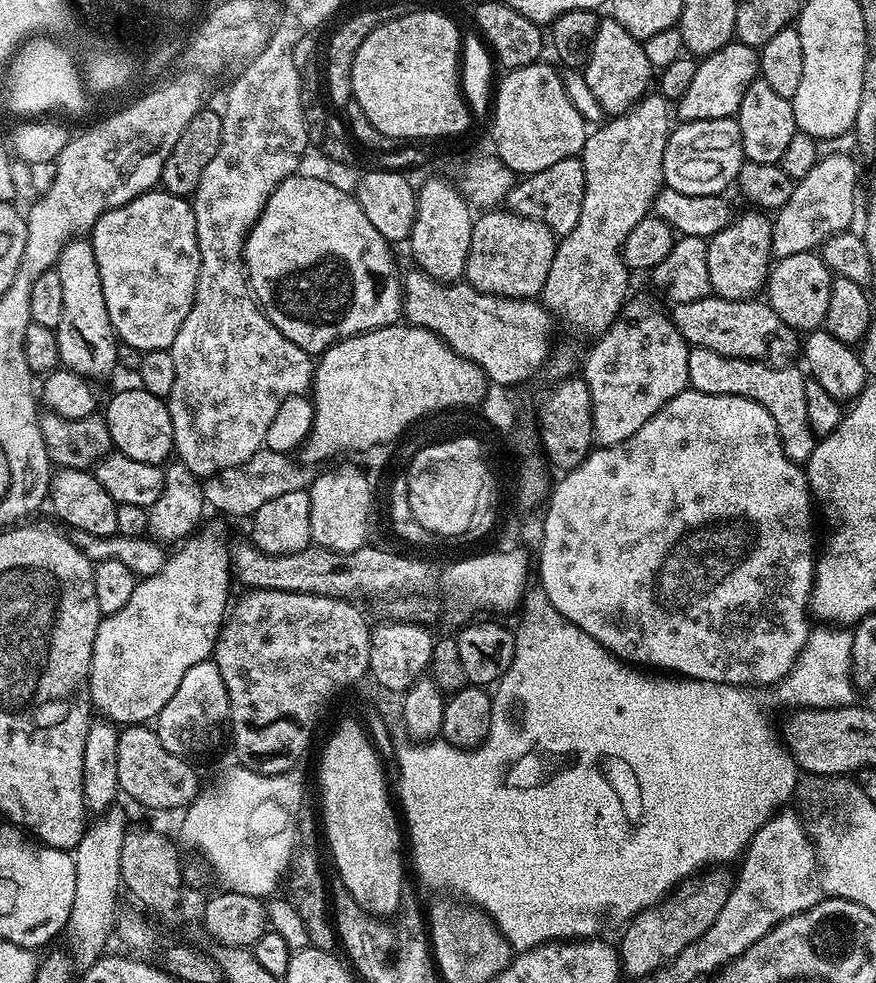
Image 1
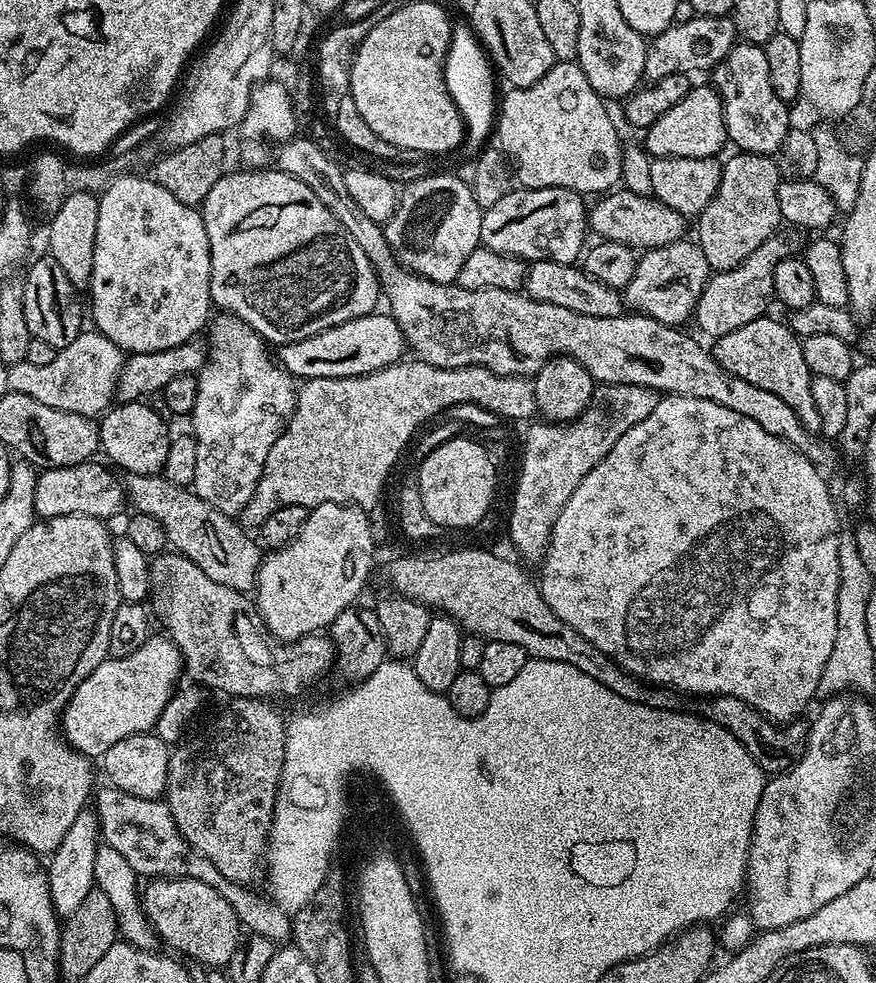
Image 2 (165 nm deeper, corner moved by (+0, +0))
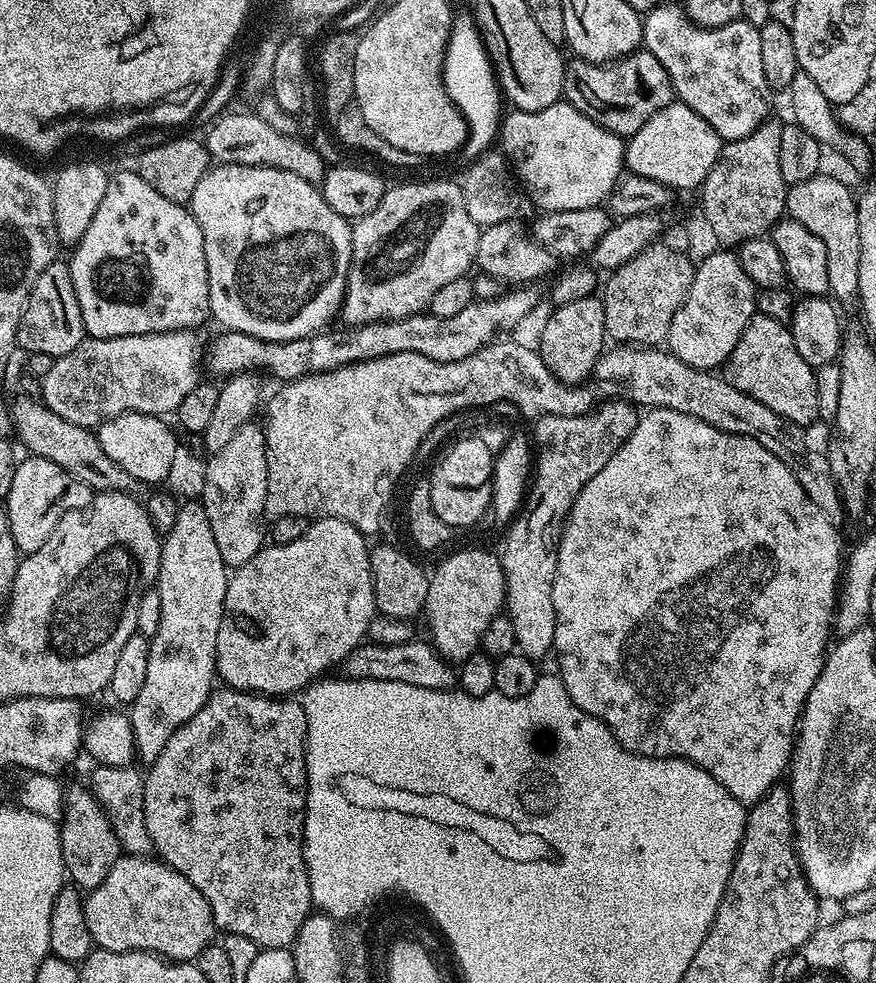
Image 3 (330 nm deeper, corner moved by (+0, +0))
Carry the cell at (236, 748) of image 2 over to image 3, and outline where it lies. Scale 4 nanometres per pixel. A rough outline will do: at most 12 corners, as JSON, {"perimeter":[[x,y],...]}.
{"perimeter":[[227,686],[151,761],[144,814],[217,923],[295,945],[303,703]]}

